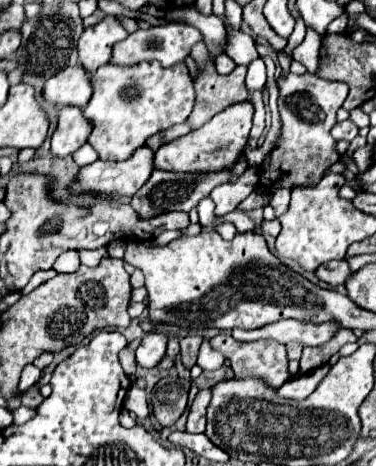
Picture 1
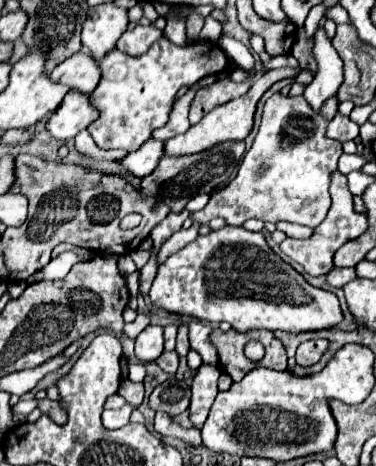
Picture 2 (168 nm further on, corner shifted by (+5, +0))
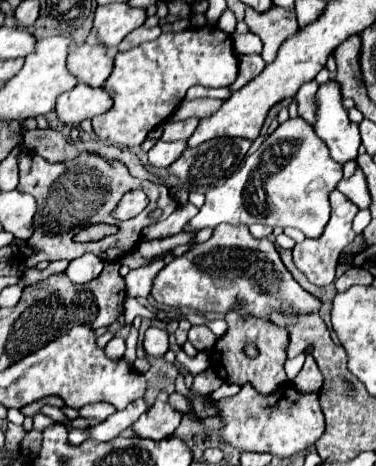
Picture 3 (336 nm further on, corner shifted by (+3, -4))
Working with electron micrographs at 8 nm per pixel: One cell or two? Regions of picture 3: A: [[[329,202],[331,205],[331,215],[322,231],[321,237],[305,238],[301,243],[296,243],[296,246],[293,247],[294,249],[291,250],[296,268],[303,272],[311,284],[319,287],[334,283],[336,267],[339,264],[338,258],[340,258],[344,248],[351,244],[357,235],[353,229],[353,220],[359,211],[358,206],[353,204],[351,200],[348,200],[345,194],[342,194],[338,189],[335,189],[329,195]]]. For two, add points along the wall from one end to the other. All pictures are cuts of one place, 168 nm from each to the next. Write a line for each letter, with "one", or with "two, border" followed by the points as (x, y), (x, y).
A: one

